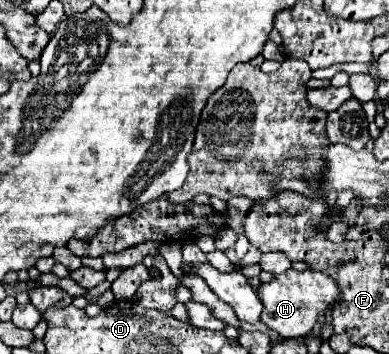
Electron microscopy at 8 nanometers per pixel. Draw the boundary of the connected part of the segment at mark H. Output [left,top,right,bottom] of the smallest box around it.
[259,268,341,338]

